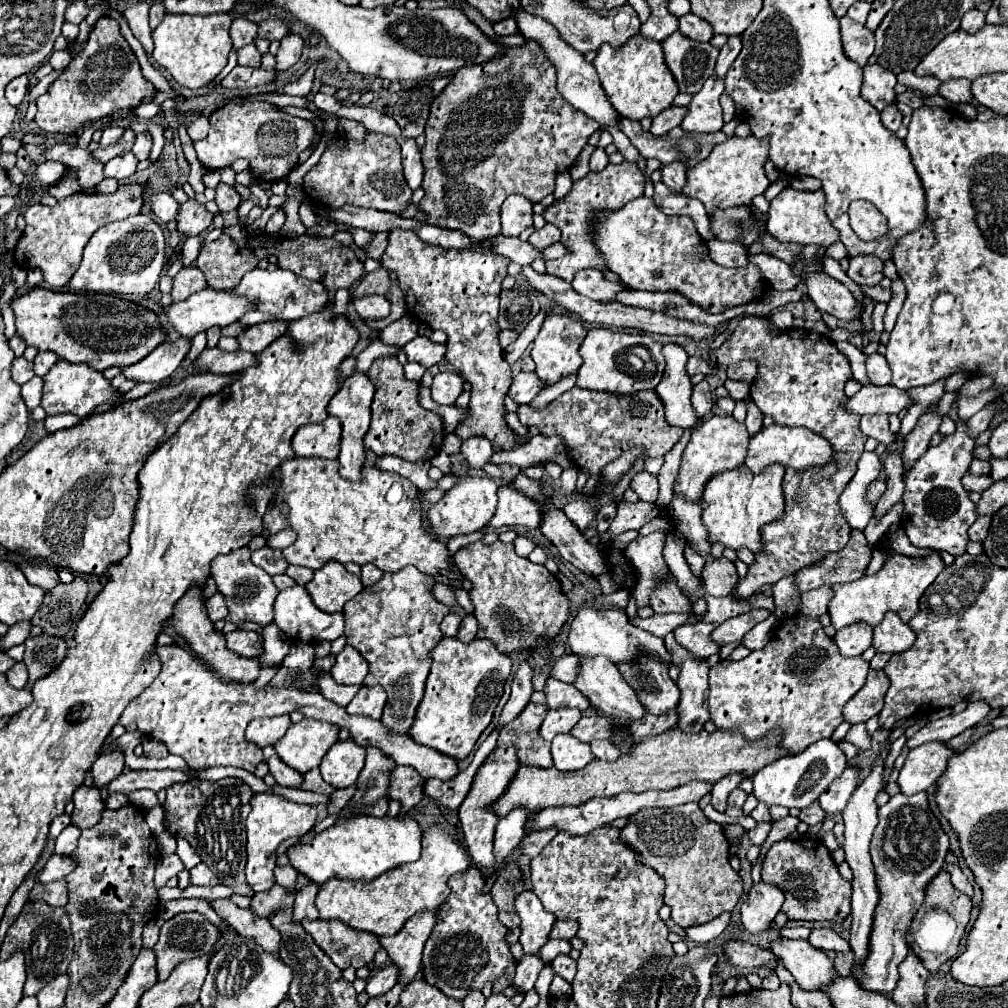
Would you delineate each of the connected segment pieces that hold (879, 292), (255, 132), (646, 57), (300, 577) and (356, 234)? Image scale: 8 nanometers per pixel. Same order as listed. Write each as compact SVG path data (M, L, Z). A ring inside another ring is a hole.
M860 285L860 289L864 295L870 297L877 302L883 302L888 304L888 302L892 298L892 290L882 289L879 285L875 287Z
M248 102L248 104L224 104L210 116L210 134L206 140L194 142L200 162L210 168L226 168L238 158L246 158L252 166L252 174L264 182L276 182L288 176L296 164L300 152L304 152L316 138L314 122L290 116L270 102Z
M640 34L628 42L628 46L620 50L612 50L610 46L602 46L598 50L596 60L592 62L602 88L606 90L612 106L630 120L642 120L642 118L656 118L662 110L670 108L674 98L678 96L678 84L668 70L662 54L662 46L654 40L646 40Z
M290 564L288 568L286 568L286 574L290 576L290 578L294 578L296 580L296 584L300 584L300 586L304 586L310 578L312 578L312 570L308 570L306 566L294 566L294 564Z
M349 227L346 230L352 234L354 242L362 250L364 250L364 248L372 240L372 233L364 229Z

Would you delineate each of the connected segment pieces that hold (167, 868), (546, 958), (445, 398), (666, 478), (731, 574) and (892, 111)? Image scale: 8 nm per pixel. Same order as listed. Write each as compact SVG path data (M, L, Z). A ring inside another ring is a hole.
M176 854L164 856L164 858L160 860L160 866L158 866L155 871L154 884L156 884L156 888L158 888L158 890L162 888L162 878L164 878L164 880L170 880L170 878L176 876L182 868L184 868L184 864L180 862L180 858L178 858Z
M548 940L542 948L540 948L540 958L544 964L550 964L558 954L568 954L572 950L570 942L564 940Z
M440 372L434 376L434 382L430 386L432 398L438 404L454 404L456 398L462 394L464 378L456 372Z
M686 428L682 438L664 456L664 463L658 473L659 496L656 505L659 508L667 507L673 497L673 486L676 476L678 476L682 452L690 439L692 430Z
M716 558L714 562L706 564L701 576L704 580L704 590L712 596L730 594L739 579L734 562L726 558Z
M890 104L882 110L882 124L890 130L890 132L898 132L898 128L902 126L902 114L896 108L896 104Z

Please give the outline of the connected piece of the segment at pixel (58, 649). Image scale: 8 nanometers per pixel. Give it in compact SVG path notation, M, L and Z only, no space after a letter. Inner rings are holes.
M46 634L28 638L24 644L26 644L26 652L22 662L26 664L30 674L28 684L36 684L40 678L56 670L56 666L60 666L62 660L66 658L66 650L68 650L68 644L62 638L46 636Z

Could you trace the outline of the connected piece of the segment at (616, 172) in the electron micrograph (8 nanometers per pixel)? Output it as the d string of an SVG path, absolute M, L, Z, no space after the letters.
M626 160L618 166L608 164L608 168L602 170L602 172L588 172L584 178L576 180L572 192L566 194L564 198L556 200L554 204L550 204L542 214L546 218L546 222L560 228L560 232L562 232L560 242L568 250L568 254L558 258L558 260L546 260L546 272L560 276L568 282L572 282L574 276L580 270L586 270L586 268L596 268L596 270L608 272L608 262L594 242L594 222L592 222L590 216L620 210L630 200L640 198L644 194L644 186L646 186L644 174L638 170L636 164L626 162Z

